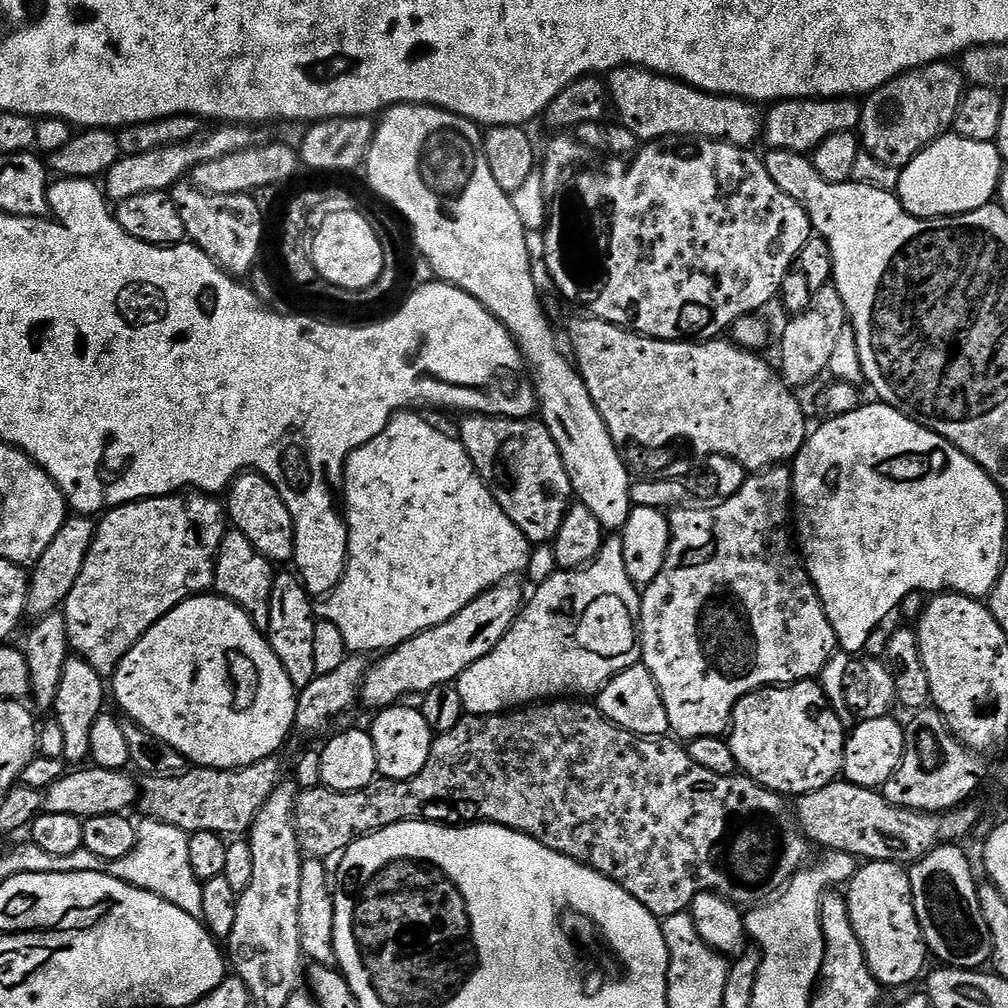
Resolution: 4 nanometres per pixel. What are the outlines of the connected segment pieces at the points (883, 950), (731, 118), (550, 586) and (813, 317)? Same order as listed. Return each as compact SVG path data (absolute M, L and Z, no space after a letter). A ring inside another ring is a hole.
M874 860L865 863L846 885L846 899L850 922L854 926L854 934L858 934L858 942L864 951L868 969L874 978L885 989L900 988L903 984L912 984L923 977L926 972L924 959L929 959L928 945L924 943L924 935L918 922L918 914L912 901L912 887L908 881L908 872L901 865L892 864L888 860Z
M635 66L612 69L607 73L606 83L611 107L620 115L617 116L619 123L628 127L641 142L660 140L664 136L682 136L723 140L726 144L748 148L761 139L762 112L756 109L759 107L755 103L747 100L700 92L681 80Z
M609 535L591 562L582 568L558 570L546 578L546 582L535 585L533 592L536 593L527 597L520 615L502 642L498 642L498 646L494 646L486 658L478 658L478 662L474 662L474 666L466 669L460 679L455 681L467 715L499 716L549 698L576 694L572 692L595 693L622 670L641 663L638 621L642 592L630 574L626 574L626 558L622 558L622 535Z
M829 284L815 295L811 307L797 313L784 328L782 334L782 366L781 375L789 387L799 388L814 381L828 369L831 353L835 349L842 330L848 327L848 311L842 296L838 294L835 285Z

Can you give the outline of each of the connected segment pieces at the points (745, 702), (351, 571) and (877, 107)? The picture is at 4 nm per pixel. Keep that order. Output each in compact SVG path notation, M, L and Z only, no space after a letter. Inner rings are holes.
M815 679L797 680L787 686L769 686L744 696L732 712L730 731L726 736L734 750L737 769L756 780L763 788L779 792L785 798L799 798L807 792L822 790L841 775L844 766L846 725L832 708L827 694Z
M401 410L393 416L392 421L370 442L366 442L358 450L354 450L348 456L348 461L344 463L342 473L342 500L346 505L346 519L348 521L348 565L338 582L338 586L333 592L329 592L315 605L316 615L326 622L334 622L338 626L342 638L346 638L346 646L349 653L369 654L368 652L383 653L385 650L397 648L402 642L422 634L439 624L450 622L454 614L466 610L470 602L474 602L482 593L489 588L495 588L497 584L503 584L516 578L516 575L527 573L528 563L533 545L528 543L528 539L506 518L502 506L492 497L492 490L485 484L484 479L476 473L474 462L470 454L460 445L459 439L455 435L447 436L444 432L439 432L428 420L423 420L423 415L412 410Z
M952 62L927 64L895 76L863 101L858 129L863 151L888 168L902 170L923 148L955 125L965 91L964 74Z

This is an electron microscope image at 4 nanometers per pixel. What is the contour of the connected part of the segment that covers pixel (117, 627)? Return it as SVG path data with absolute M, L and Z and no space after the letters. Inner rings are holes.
M173 494L149 496L132 504L109 508L99 517L82 574L74 590L65 598L62 611L66 618L68 647L105 678L116 675L122 658L174 606L190 596L213 591L216 583L216 555L226 531L226 508L212 494Z

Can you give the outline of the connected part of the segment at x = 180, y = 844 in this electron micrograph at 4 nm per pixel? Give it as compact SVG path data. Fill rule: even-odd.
M144 818L141 821L136 830L134 850L130 850L126 858L111 861L106 868L108 875L150 894L158 894L158 898L178 906L178 910L186 910L186 914L202 917L204 885L194 874L194 870L190 870L189 833L161 820Z

